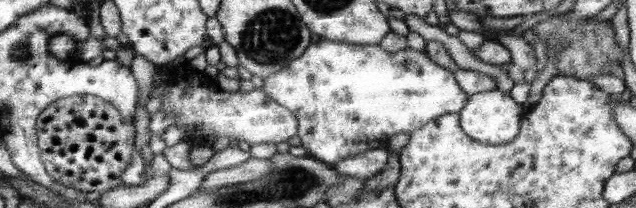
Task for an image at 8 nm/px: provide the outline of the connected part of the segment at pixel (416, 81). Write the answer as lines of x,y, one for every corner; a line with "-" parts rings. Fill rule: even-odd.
321,39
308,44
307,50
282,71
262,79
262,92
296,117
296,137
307,156
329,167
349,155
369,149
388,147
388,139
398,133
410,134
432,119
459,113
467,102
466,94
456,84
455,75
440,67
420,51
406,47
388,55
378,44
350,44

